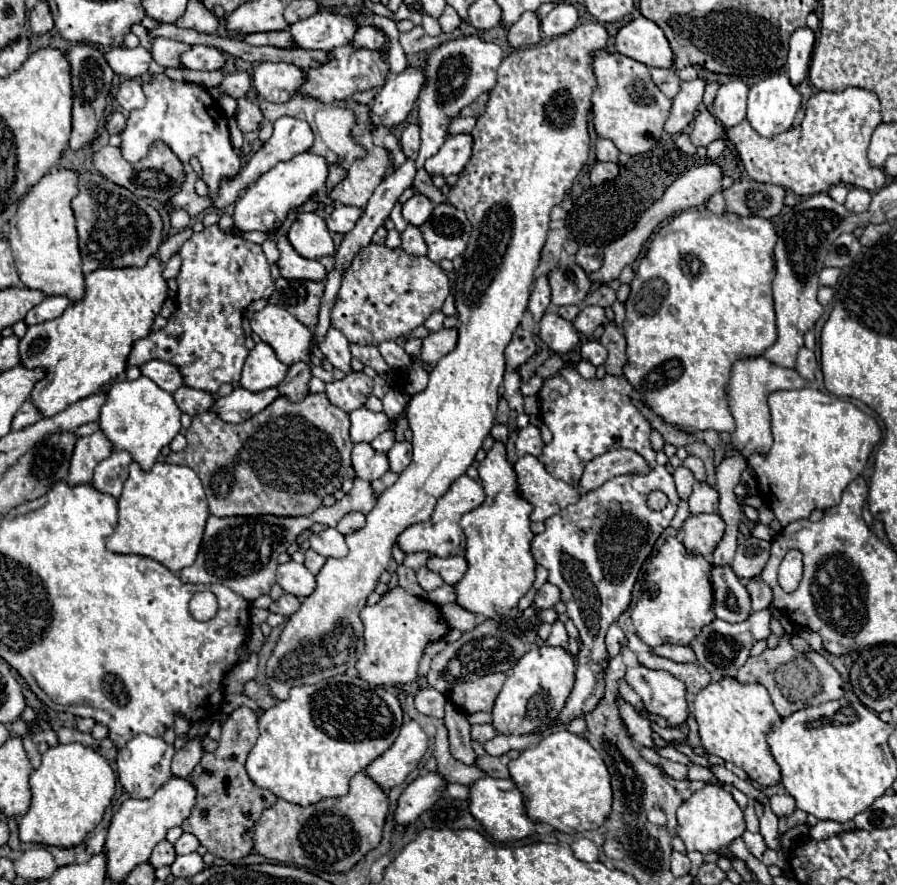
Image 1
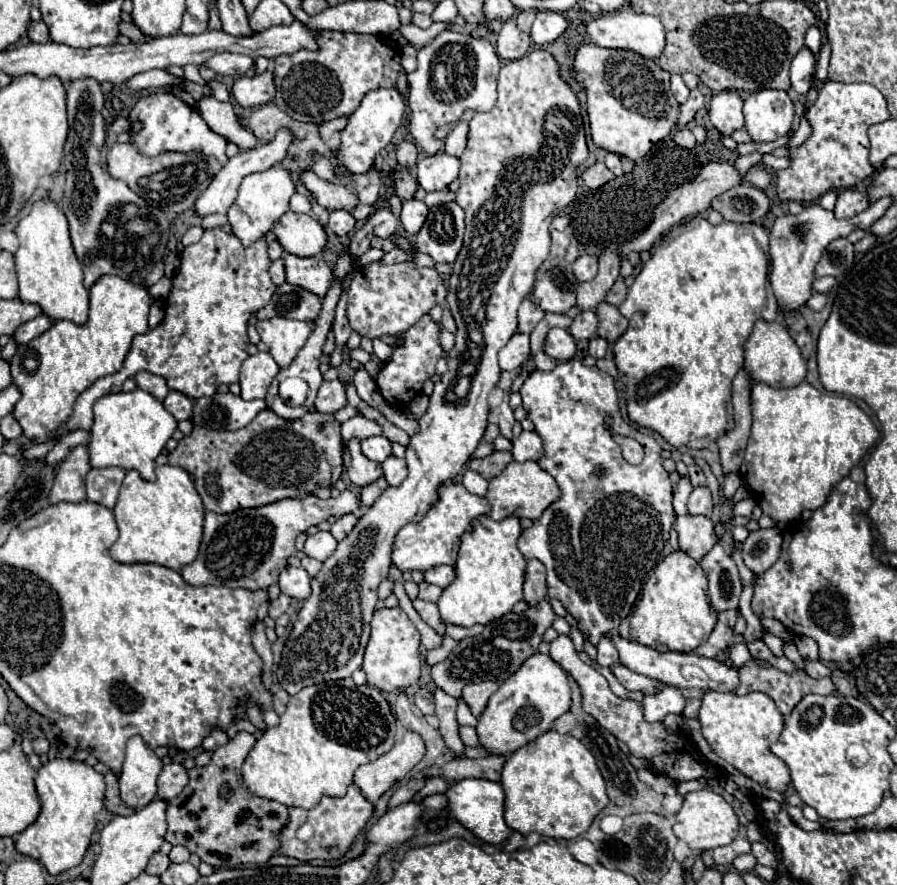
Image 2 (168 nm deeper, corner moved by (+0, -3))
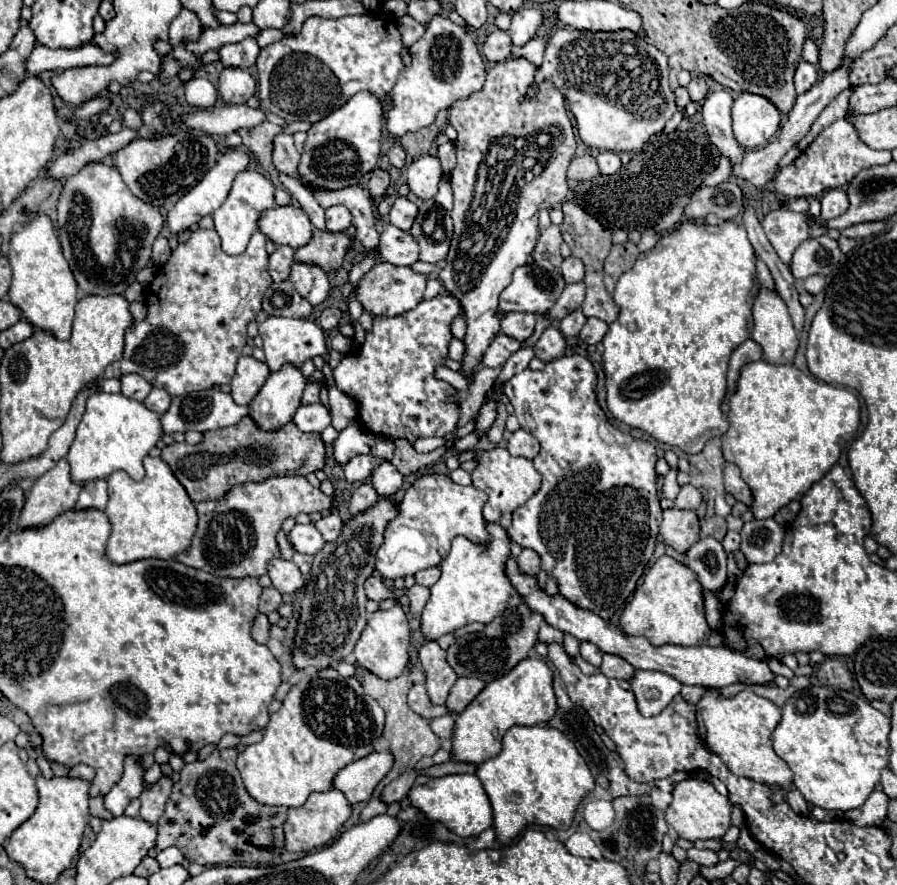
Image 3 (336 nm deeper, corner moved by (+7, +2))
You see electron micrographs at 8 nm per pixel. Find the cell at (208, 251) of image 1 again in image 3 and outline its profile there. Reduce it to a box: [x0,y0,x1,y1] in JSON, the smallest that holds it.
[87,229,273,397]

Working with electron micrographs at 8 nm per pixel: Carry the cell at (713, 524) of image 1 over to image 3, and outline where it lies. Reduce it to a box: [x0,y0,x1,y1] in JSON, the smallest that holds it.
[659,509,701,553]

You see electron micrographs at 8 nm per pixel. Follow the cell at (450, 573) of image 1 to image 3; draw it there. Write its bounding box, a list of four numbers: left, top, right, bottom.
[415,567,441,587]

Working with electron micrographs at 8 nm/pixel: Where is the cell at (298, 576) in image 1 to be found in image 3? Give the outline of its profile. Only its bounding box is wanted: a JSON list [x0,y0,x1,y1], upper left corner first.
[269,559,305,593]

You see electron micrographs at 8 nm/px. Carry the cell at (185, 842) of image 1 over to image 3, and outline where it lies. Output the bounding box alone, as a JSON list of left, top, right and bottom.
[157,847,185,867]

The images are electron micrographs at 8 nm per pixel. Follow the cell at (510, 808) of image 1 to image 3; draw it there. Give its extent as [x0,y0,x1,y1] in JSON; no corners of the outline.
[409,775,493,837]

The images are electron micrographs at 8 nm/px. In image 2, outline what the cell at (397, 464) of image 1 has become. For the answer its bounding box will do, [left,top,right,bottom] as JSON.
[382,456,406,486]

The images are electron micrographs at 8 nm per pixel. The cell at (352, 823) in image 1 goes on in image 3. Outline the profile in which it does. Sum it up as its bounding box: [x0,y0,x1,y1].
[283,789,351,853]

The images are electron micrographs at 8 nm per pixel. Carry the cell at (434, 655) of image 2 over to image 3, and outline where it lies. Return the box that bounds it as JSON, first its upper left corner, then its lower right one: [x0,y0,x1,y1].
[419,641,457,705]

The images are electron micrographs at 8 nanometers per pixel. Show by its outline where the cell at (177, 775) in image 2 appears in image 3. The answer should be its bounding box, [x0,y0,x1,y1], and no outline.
[139,775,173,823]

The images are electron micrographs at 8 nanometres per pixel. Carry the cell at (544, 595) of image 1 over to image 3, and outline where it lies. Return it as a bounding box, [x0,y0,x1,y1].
[447,603,543,683]

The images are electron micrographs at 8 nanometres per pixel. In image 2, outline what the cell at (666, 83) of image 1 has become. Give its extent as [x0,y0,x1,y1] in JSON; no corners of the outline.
[672,74,690,104]

